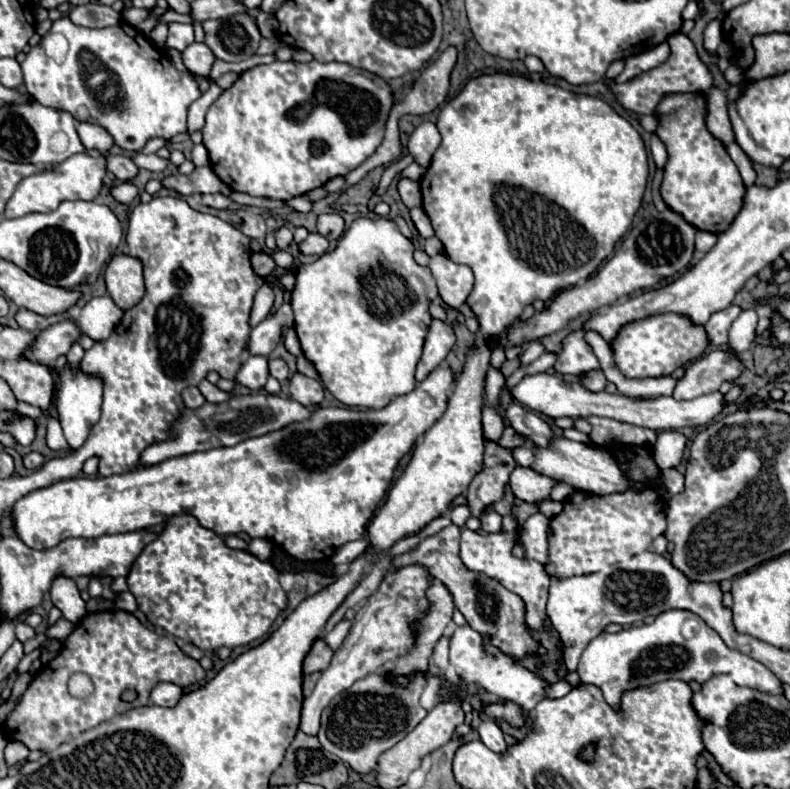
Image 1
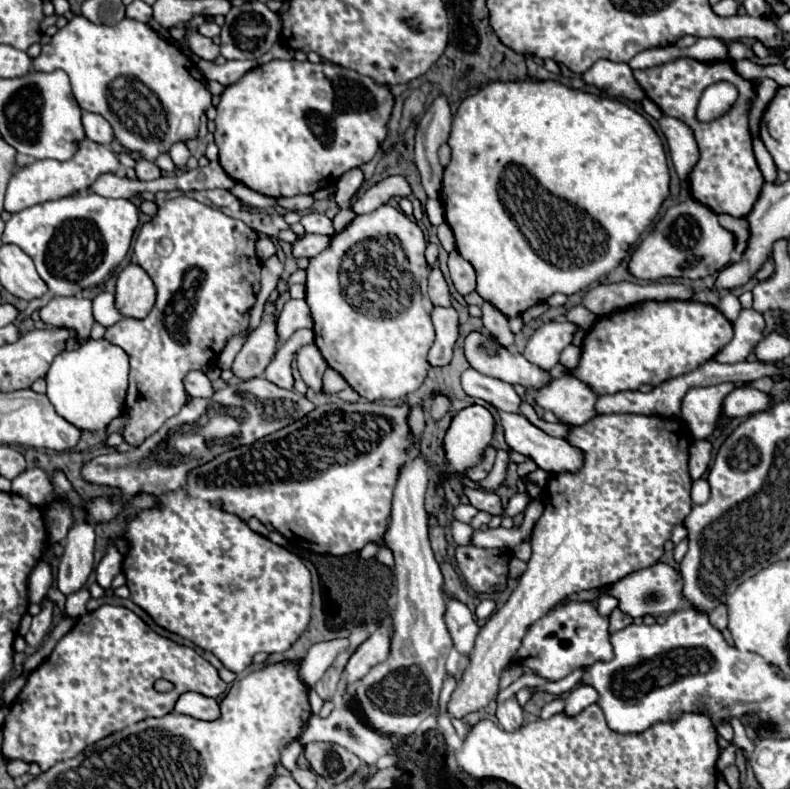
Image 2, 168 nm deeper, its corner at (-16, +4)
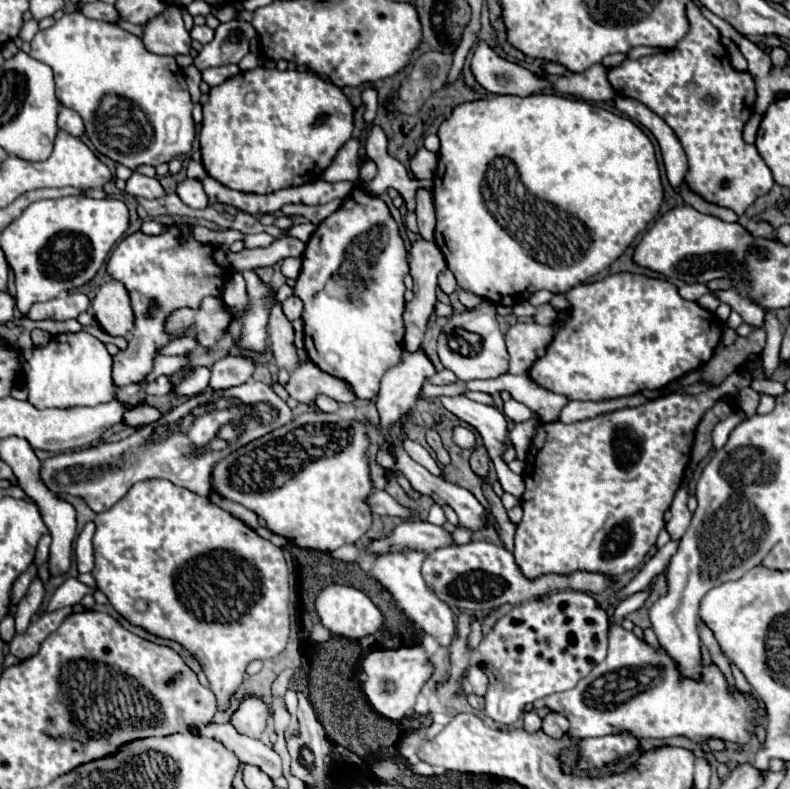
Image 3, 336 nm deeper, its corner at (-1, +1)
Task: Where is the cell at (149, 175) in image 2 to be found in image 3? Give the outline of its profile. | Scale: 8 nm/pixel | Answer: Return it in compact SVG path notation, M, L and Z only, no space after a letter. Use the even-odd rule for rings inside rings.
M133 172L133 176L127 180L125 192L135 198L147 198L147 200L155 200L155 198L165 196L165 190L157 178L147 178L139 172Z

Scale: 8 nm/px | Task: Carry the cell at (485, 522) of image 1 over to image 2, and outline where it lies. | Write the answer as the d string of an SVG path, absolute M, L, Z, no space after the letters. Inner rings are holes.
M464 489L464 495L470 499L470 505L474 505L478 511L486 511L490 515L502 515L504 507L500 503L500 497L490 491L482 489Z

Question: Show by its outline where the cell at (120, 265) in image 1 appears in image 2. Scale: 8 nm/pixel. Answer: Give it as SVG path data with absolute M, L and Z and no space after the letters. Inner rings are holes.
M128 263L116 281L116 307L124 317L142 319L150 313L156 301L156 287L148 273L136 265Z

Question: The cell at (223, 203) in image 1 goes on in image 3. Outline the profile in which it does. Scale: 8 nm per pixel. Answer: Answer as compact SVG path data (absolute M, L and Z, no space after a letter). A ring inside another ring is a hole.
M185 178L177 184L177 196L191 208L207 208L209 206L209 198L203 190L203 184L199 180L191 180Z

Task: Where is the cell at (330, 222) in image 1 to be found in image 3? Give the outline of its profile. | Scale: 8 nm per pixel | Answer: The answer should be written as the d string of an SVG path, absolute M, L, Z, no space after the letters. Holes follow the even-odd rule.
M355 138L345 142L345 146L341 146L339 154L335 154L333 162L323 170L321 180L325 180L325 182L341 182L341 180L349 180L349 178L359 178L355 148L359 150L359 142Z

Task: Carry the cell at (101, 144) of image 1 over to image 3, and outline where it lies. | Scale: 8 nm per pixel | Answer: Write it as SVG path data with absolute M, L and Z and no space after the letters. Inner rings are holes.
M59 106L59 118L57 118L57 126L73 136L81 136L85 132L83 128L83 120L81 116L71 110L71 108L65 108L65 106Z

